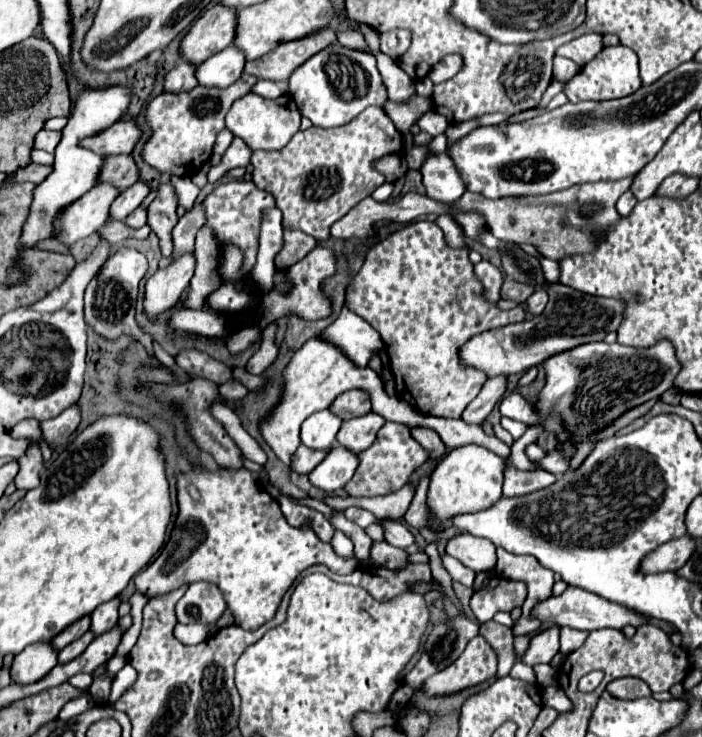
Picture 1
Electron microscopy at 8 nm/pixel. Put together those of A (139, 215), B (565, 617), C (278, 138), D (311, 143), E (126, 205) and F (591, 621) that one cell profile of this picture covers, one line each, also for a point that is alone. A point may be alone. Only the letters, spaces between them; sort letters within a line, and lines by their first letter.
A
B F
C
D
E

